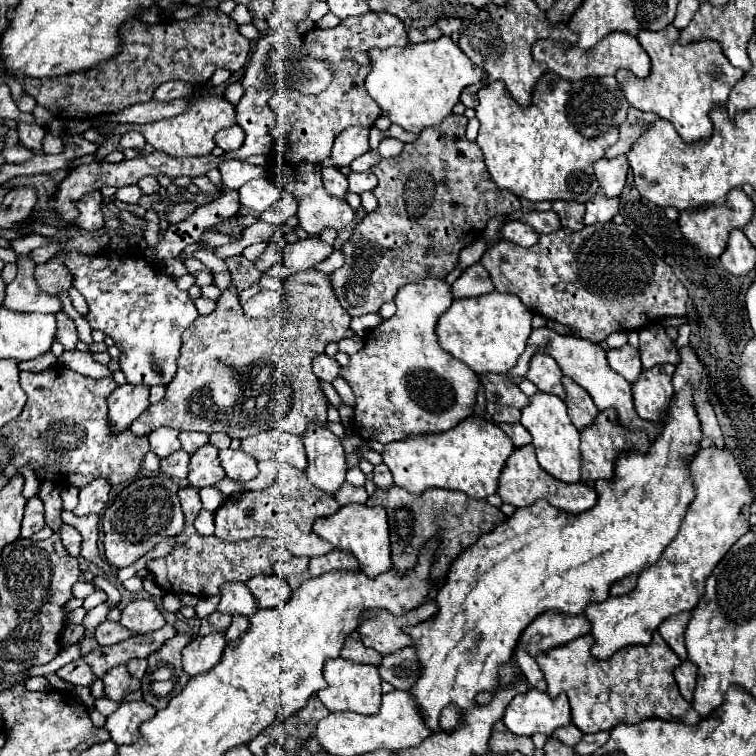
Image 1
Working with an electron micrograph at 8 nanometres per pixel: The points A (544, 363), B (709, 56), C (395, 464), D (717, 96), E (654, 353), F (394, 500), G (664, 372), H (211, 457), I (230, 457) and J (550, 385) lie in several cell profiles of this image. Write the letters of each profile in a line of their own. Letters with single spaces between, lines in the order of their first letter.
A J
B D
C
E
F
G
H
I

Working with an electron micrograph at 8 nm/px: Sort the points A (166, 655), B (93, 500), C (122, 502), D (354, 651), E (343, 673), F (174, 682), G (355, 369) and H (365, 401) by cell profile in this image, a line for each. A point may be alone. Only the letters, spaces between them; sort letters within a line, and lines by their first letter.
A F
B
C
D
E
G H

